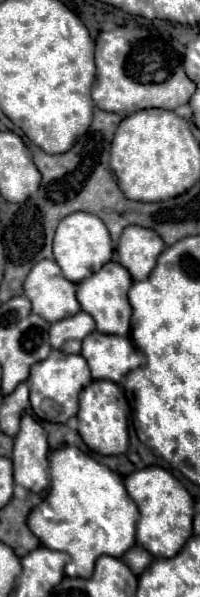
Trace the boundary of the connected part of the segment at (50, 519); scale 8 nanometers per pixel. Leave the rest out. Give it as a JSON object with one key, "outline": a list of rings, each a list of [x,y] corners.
{"outline":[[[66,444],[50,450],[48,462],[50,492],[38,506],[30,510],[26,524],[42,546],[66,552],[70,556],[71,561],[64,568],[66,576],[90,578],[98,556],[108,554],[122,558],[124,552],[136,544],[134,526],[138,520],[138,508],[134,500],[130,500],[122,476],[96,462],[76,446]]]}

